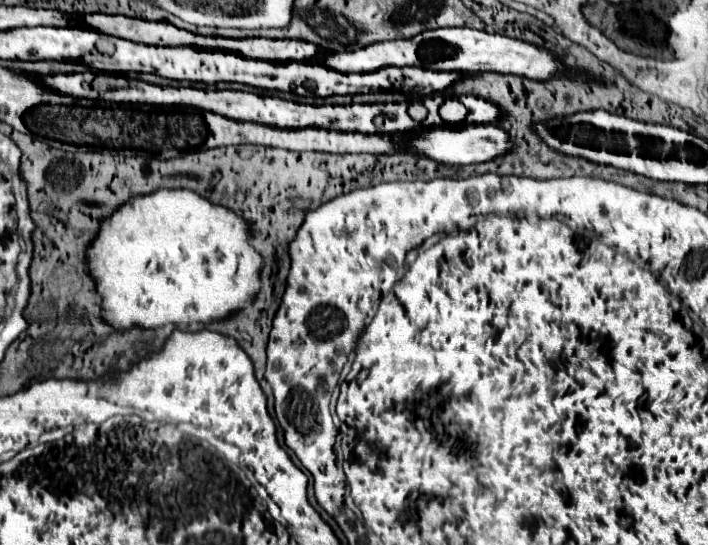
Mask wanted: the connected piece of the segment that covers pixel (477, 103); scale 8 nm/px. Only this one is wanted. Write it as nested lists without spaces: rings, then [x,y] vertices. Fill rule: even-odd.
[[[460,95],[460,103],[468,109],[466,123],[496,123],[500,119],[500,109],[486,99],[474,95]]]

